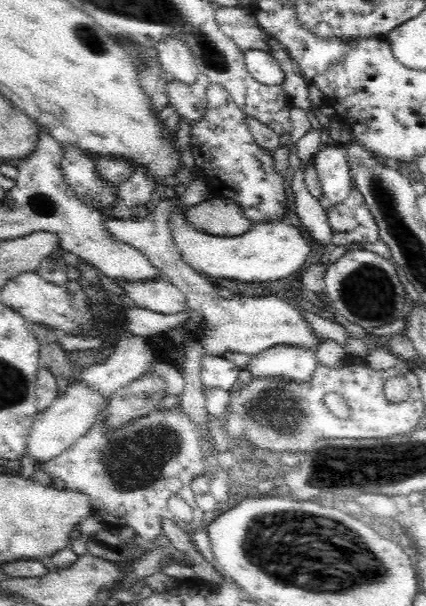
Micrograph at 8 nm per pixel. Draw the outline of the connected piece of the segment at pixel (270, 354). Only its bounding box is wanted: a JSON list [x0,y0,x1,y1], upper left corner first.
[247,344,318,382]

